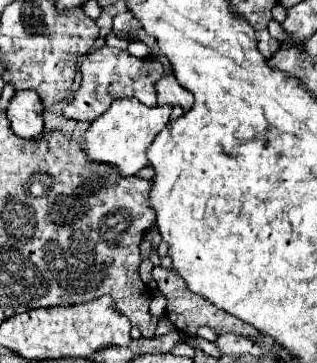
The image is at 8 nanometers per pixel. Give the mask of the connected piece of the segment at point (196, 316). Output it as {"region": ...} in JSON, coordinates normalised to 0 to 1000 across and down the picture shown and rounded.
{"region":[[[486,736],[479,758],[486,758],[486,774],[498,780],[505,807],[511,807],[511,813],[524,818],[524,829],[530,829],[530,879],[536,879],[536,890],[543,890],[562,912],[574,912],[580,923],[606,928],[606,923],[618,923],[618,906],[625,906],[631,895],[662,895],[669,906],[681,906],[688,923],[700,923],[700,917],[744,917],[744,923],[770,923],[770,928],[820,928],[820,917],[814,917],[808,906],[795,906],[782,890],[770,890],[770,884],[757,884],[757,879],[744,879],[744,873],[732,873],[732,868],[694,857],[688,846],[669,846],[669,835],[644,829],[631,813],[612,813],[606,802],[593,802],[580,769],[574,769],[568,758],[555,758],[543,741]]]}

